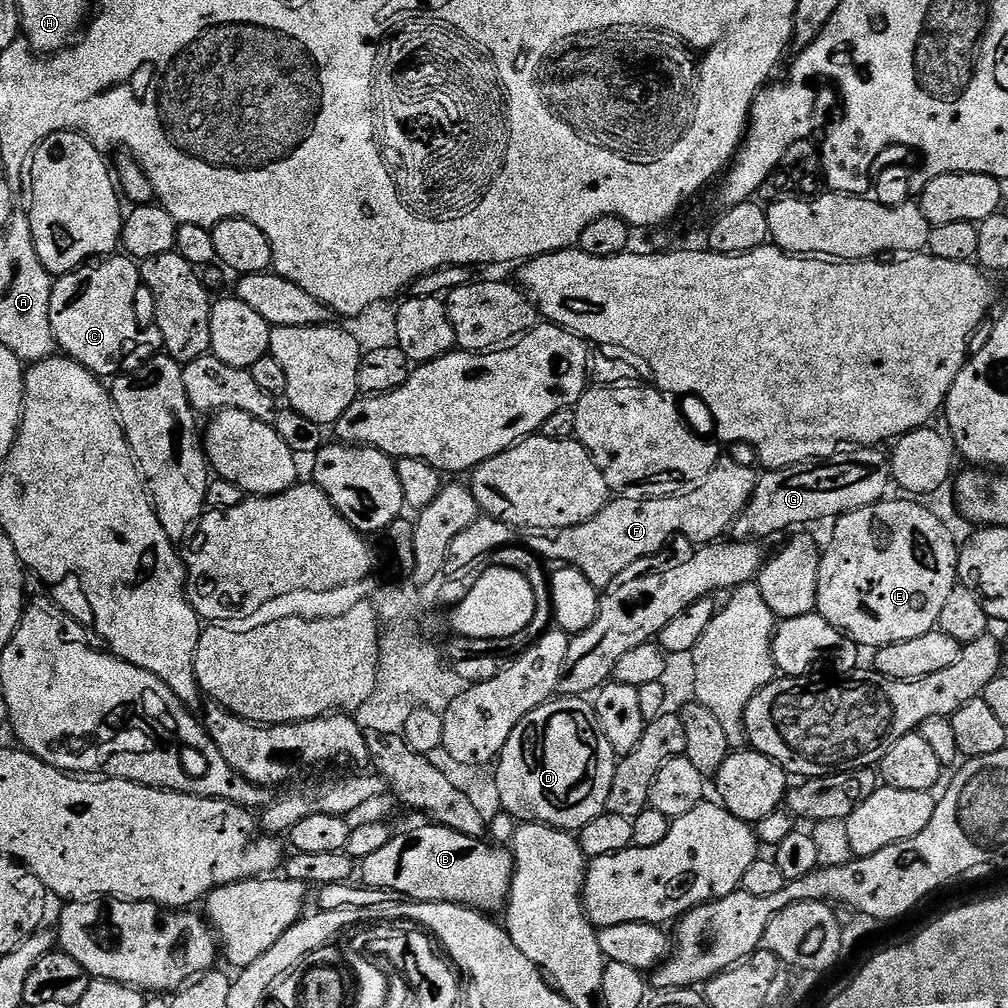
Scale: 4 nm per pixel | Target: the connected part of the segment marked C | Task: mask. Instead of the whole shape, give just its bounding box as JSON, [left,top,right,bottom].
[50,254,142,378]

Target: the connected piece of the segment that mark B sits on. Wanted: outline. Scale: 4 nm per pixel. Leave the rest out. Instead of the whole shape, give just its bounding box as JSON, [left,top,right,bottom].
[358,822,514,914]

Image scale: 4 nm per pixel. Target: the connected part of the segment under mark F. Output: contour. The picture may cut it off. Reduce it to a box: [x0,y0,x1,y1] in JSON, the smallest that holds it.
[530,458,758,590]

